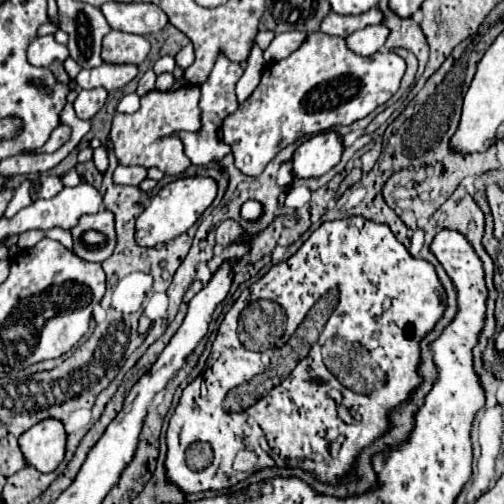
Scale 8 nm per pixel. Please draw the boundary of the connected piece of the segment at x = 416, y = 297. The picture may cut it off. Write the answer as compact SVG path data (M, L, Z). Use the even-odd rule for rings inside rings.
M357 215L357 217L345 217L345 219L335 219L335 221L327 221L327 223L323 223L323 225L321 225L321 227L319 227L319 229L315 229L315 231L313 231L313 233L311 233L311 237L309 237L309 239L307 239L307 241L305 241L305 243L303 243L303 245L301 245L301 247L299 247L299 251L297 251L297 253L295 253L295 255L291 255L291 257L289 257L289 259L287 259L287 261L283 261L283 263L277 263L277 265L273 265L273 267L271 267L271 269L269 269L269 271L267 271L267 273L265 273L265 275L263 275L263 277L261 277L261 279L259 279L259 281L255 281L255 283L253 283L253 285L249 285L249 287L247 287L247 289L243 289L243 293L241 293L241 297L239 297L239 299L237 299L237 301L235 301L235 303L233 303L233 307L231 307L231 309L229 309L229 311L227 311L227 315L225 315L225 321L223 321L223 323L221 323L221 327L219 327L219 331L217 331L217 339L215 339L215 343L213 343L213 347L211 347L211 355L209 355L209 359L207 359L207 369L205 369L205 373L201 373L201 375L199 375L199 377L197 377L197 379L195 379L195 381L193 381L193 383L191 383L191 385L189 385L189 387L185 387L185 389L183 389L183 395L181 395L181 401L179 401L179 405L177 405L177 409L175 409L175 413L173 413L173 417L171 417L171 421L169 421L169 429L167 429L167 459L165 459L165 471L167 471L167 481L169 481L169 483L175 483L175 485L177 485L177 487L179 487L179 489L181 489L181 491L183 491L183 493L199 493L199 491L209 491L209 489L213 489L213 491L221 491L221 489L229 489L229 487L233 487L233 485L237 485L237 483L239 483L239 481L241 481L241 479L245 479L245 477L243 477L243 475L241 475L241 473L235 473L235 471L233 471L233 469L231 469L231 465L233 465L233 459L235 459L235 455L237 455L237 451L241 451L241 449L251 449L251 451L255 451L255 453L257 453L257 455L259 455L259 463L257 463L257 469L265 469L265 467L273 467L273 465L279 465L279 467L285 467L285 465L289 465L289 467L301 467L301 469L307 469L307 471L309 471L309 473L313 473L313 475L315 475L315 479L319 479L319 481L323 481L323 483L329 483L329 485L339 485L339 481L341 481L341 479L343 479L343 477L345 477L345 475L347 475L347 473L351 473L351 471L353 471L353 465L355 465L355 459L357 459L357 457L359 457L359 453L361 453L361 451L363 451L363 449L365 449L365 447L369 447L369 445L371 445L371 443L375 443L375 441L377 441L377 439L379 439L379 437L383 437L383 435L385 435L385 433L389 433L389 431L391 431L391 423L389 423L389 413L391 413L391 411L393 411L393 409L395 409L395 407L399 407L399 405L405 405L405 403L407 403L407 401L409 401L409 399L411 399L411 395L413 395L413 393L415 393L415 391L417 391L417 387L419 387L419 385L421 385L421 383L423 383L423 377L421 377L421 373L419 373L419 365L421 365L421 349L419 349L419 343L421 343L421 339L423 339L423 337L425 337L425 335L427 335L427 333L429 333L429 331L431 331L431 329L433 329L433 327L435 327L435 323L437 323L437 321L439 321L439 319L441 319L441 317L443 317L443 313L445 313L445 309L447 309L447 301L445 301L445 299L447 299L447 295L445 295L445 289L443 289L443 285L441 285L441 281L439 281L439 277L437 277L437 273L435 273L435 267L433 267L433 265L431 265L431 263L429 263L429 261L425 261L425 259L415 259L415 257L413 257L413 255L411 255L411 253L409 253L409 251L407 251L407 247L405 247L405 245L403 245L403 243L399 243L399 241L397 241L397 239L395 239L395 235L393 235L393 231L391 231L391 229L389 229L389 227L387 227L387 225L383 225L383 223L373 223L373 221L369 221L369 219L365 219L365 217L359 217L359 215ZM333 287L337 287L337 289L341 289L341 299L339 299L339 305L337 305L337 307L335 307L335 311L333 311L333 313L331 313L331 317L329 317L329 321L327 321L327 325L325 325L325 329L323 329L323 333L321 333L321 335L319 335L319 341L317 341L317 343L315 343L315 345L313 345L313 347L311 347L311 349L309 349L309 353L307 353L307 357L305 357L305 359L301 359L301 361L299 361L299 363L297 363L297 367L295 367L295 369L293 369L293 371L291 371L291 375L289 375L289 377L287 377L287 379L285 379L285 381L283 381L283 383L281 383L281 385L277 385L277 387L273 387L273 391L271 391L271 393L267 393L267 395L265 395L265 397L261 397L261 399L259 399L259 401L257 401L257 403L255 403L255 405L253 405L253 407L249 407L249 409L247 409L247 411L243 411L243 413L237 413L237 415L229 415L229 413L225 413L225 411L221 411L221 401L223 401L223 399L225 399L225 393L227 393L227 391L229 391L229 389L233 389L233 387L235 387L235 385L239 385L239 383L243 383L243 381L249 381L249 379L251 379L251 377L253 377L253 375L257 375L257 373L263 373L263 367L267 367L267 365L269 365L269 357L271 357L271 351L273 351L273 347L275 347L275 349L279 349L279 347L283 347L283 345L285 345L285 343L283 343L283 341L285 341L285 339L289 339L289 337L291 337L291 335L293 335L293 333L295 333L295 329L297 329L297 325L299 325L299 323L301 323L301 321L303 321L303 317L305 317L305 315L307 315L307 311L309 311L309 309L311 309L311 307L313 307L313 305L315 305L315 301L317 301L317 299L319 299L319 297L321 297L321 295L325 295L325 293L327 293L327 291L329 291L329 289L333 289ZM247 349L249 349L249 351L255 351L255 357L249 357L249 351L247 351ZM333 389L337 389L337 391L343 391L343 405L345 405L345 407L347 407L347 413L343 413L343 411L339 411L339 405L337 405L337 403L335 403L335 401L333 401L333 399L331 399L331 391L333 391ZM259 437L265 437L265 441L267 441L267 445L269 445L269 451L263 451L263 449L261 449L261 445L259 445ZM193 441L199 441L199 443L195 443L195 445L193 445L193 449L191 449L191 453L193 453L193 455L189 455L189 457L191 457L191 459L189 459L189 461L187 461L187 465L189 465L189 469L193 469L193 471L189 471L189 469L185 469L185 449L187 449L187 447L189 447L189 445L191 445L191 443L193 443ZM201 441L207 441L207 443L209 443L209 445L211 445L211 447L213 447L213 451L215 451L215 457L213 457L213 463L211 463L211 461L209 461L209 459L211 459L211 449L209 449L209 445L207 445L207 443L201 443Z

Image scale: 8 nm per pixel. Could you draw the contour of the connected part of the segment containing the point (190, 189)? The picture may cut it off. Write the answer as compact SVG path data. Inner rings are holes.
M187 177L165 185L149 203L149 207L137 219L135 243L141 247L155 247L167 243L185 233L201 213L213 203L217 195L217 183L211 177Z

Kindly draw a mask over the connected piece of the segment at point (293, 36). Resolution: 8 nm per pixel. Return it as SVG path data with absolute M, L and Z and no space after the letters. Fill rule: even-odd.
M289 31L283 35L275 35L273 43L265 49L265 61L273 63L279 59L285 59L293 51L297 51L305 41L307 41L307 35L303 31Z

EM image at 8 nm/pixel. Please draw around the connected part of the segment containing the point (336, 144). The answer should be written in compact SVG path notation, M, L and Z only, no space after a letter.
M335 131L313 135L295 149L295 155L291 159L293 177L297 179L321 177L339 163L341 153L343 153L341 137Z

